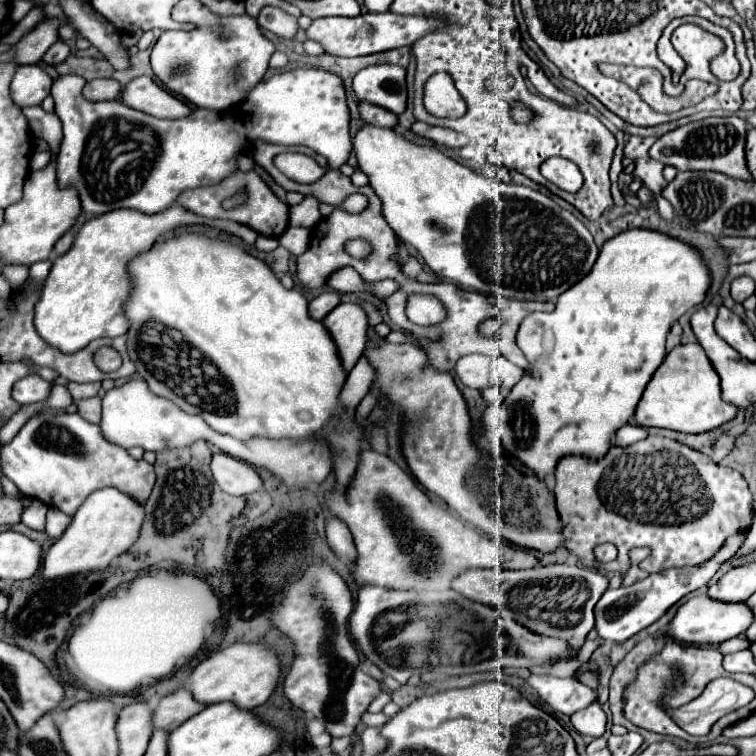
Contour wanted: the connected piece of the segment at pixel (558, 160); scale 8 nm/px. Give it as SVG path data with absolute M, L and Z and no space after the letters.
M550 157L542 163L542 175L554 183L556 187L568 191L568 193L576 193L580 189L580 185L584 183L582 179L582 173L580 169L568 161L568 159L562 159L562 157Z

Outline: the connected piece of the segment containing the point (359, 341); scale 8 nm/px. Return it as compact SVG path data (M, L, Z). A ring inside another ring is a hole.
M340 303L322 319L322 323L326 325L332 341L336 343L344 371L350 373L360 359L368 339L366 313L354 303Z

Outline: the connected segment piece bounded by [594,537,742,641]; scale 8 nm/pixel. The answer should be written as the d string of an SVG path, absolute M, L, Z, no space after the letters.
M732 537L732 541L728 541L728 545L724 545L724 549L720 549L720 553L712 561L706 561L704 565L694 565L694 567L688 567L688 569L664 569L660 573L648 575L644 581L638 581L630 587L608 589L600 597L600 601L596 603L596 609L594 609L598 635L602 639L610 639L610 641L626 641L634 633L646 629L648 625L658 621L684 595L690 595L692 591L708 585L708 581L718 571L718 565L722 561L726 561L730 555L734 555L738 551L740 543L742 543L740 537Z

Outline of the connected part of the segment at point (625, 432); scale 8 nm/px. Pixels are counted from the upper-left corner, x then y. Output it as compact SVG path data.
M626 423L626 425L622 425L620 431L616 431L614 443L620 445L620 447L628 447L632 443L638 443L638 441L646 439L646 437L648 437L648 431L644 427L634 425L634 423Z

